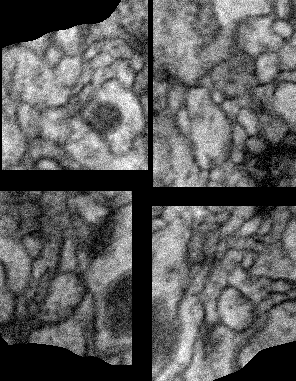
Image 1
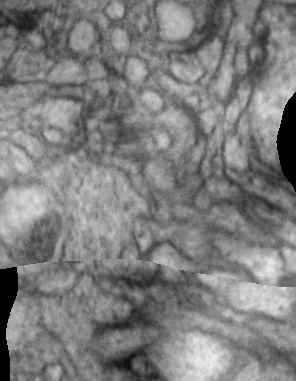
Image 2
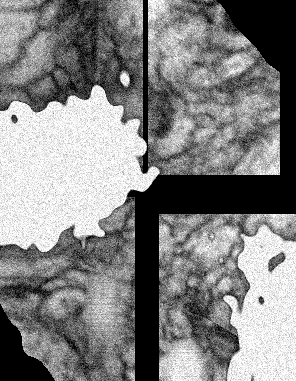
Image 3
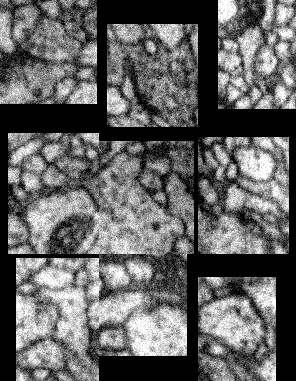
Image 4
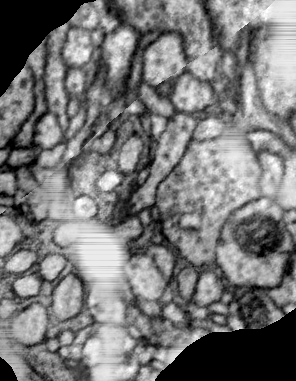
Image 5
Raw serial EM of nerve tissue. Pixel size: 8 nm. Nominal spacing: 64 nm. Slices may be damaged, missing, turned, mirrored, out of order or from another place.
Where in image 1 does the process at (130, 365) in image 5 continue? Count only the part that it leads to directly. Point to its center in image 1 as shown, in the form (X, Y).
(259, 40)

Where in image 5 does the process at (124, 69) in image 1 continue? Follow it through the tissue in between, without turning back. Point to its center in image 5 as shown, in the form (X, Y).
(209, 286)

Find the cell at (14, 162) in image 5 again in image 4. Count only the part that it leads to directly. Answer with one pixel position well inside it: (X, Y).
(281, 94)

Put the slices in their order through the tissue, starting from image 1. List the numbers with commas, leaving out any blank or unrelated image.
1, 3, 4, 2, 5

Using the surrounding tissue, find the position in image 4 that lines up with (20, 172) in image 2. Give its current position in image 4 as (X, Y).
(46, 184)

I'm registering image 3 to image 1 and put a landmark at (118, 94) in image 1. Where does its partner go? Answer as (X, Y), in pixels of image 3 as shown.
(179, 131)

